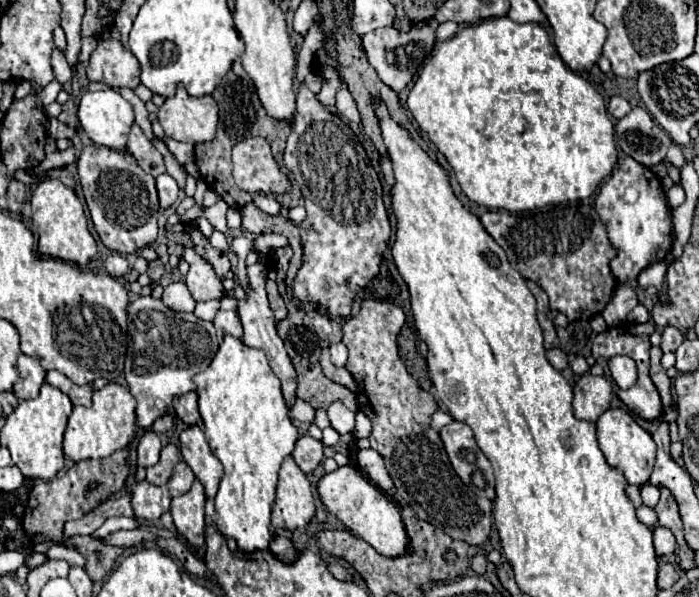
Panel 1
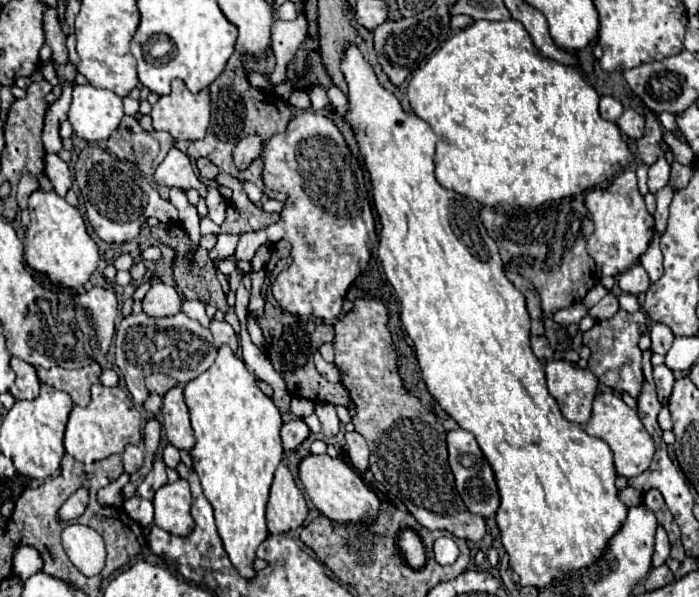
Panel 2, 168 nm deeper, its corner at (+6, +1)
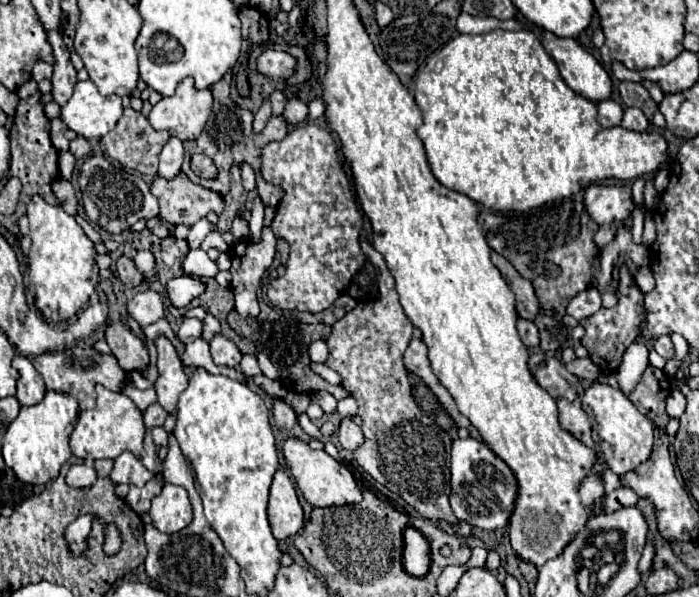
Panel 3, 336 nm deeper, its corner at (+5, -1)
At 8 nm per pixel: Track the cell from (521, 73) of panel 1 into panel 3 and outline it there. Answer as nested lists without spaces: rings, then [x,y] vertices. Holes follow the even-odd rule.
[[[492,30],[486,34],[458,34],[454,40],[450,40],[440,52],[432,54],[426,64],[416,74],[416,86],[414,86],[414,98],[416,104],[422,110],[422,126],[418,128],[418,138],[424,142],[426,156],[430,162],[430,168],[440,184],[444,184],[450,190],[456,190],[460,194],[466,194],[474,202],[482,204],[488,210],[496,212],[526,212],[530,208],[538,208],[546,202],[568,198],[576,192],[580,192],[586,184],[602,180],[602,178],[618,178],[618,180],[634,180],[644,174],[656,174],[666,162],[668,162],[668,142],[658,132],[634,132],[626,128],[602,128],[596,122],[596,104],[588,98],[574,92],[560,76],[556,62],[550,58],[550,54],[544,50],[542,42],[530,32],[530,30]]]

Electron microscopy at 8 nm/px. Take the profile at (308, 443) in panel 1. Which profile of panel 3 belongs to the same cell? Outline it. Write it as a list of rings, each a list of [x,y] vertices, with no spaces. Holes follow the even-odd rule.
[[[274,398],[274,402],[272,402],[272,418],[274,418],[274,424],[278,428],[284,428],[284,430],[290,430],[296,424],[296,412],[282,398]]]

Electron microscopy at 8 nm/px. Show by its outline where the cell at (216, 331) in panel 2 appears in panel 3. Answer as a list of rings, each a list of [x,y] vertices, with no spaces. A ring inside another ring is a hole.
[[[216,334],[214,340],[210,342],[210,354],[212,354],[212,360],[214,364],[218,366],[228,366],[228,368],[236,368],[240,364],[240,350],[224,336]]]

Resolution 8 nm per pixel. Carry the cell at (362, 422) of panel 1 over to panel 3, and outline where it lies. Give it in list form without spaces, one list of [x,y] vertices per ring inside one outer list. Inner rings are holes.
[[[314,392],[314,394],[310,394],[310,398],[320,404],[320,408],[324,410],[324,414],[336,412],[336,398],[330,392]]]

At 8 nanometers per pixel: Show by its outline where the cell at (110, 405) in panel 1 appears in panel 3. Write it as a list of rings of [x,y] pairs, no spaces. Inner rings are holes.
[[[96,386],[98,392],[98,404],[92,410],[84,410],[78,416],[78,424],[70,436],[70,448],[76,458],[116,458],[122,452],[132,452],[134,456],[142,456],[142,440],[146,426],[142,422],[140,408],[120,392],[106,390],[104,386]]]

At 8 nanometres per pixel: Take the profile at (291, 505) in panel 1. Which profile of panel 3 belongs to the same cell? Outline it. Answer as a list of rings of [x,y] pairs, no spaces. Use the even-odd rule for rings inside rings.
[[[282,470],[274,474],[274,480],[270,486],[268,520],[276,540],[286,540],[288,536],[294,536],[302,528],[304,510],[298,502],[294,484],[290,482],[288,474]]]

